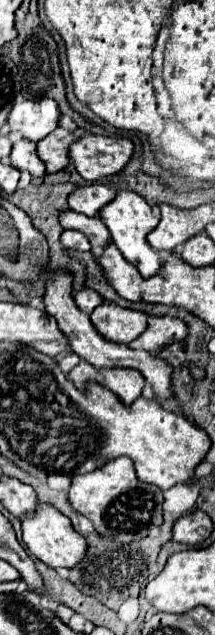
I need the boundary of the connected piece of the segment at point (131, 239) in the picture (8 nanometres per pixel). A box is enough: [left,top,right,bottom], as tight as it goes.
[98,191,164,279]

